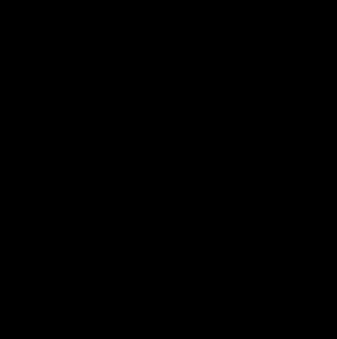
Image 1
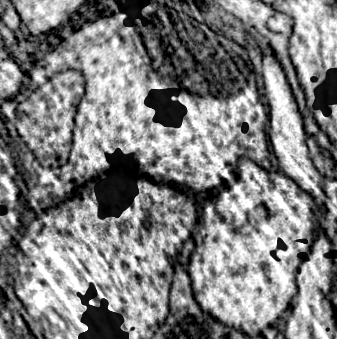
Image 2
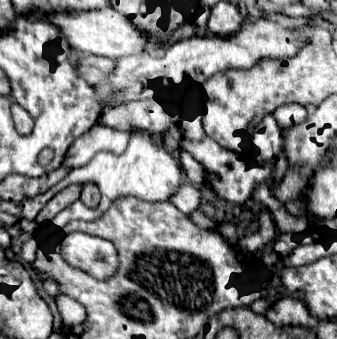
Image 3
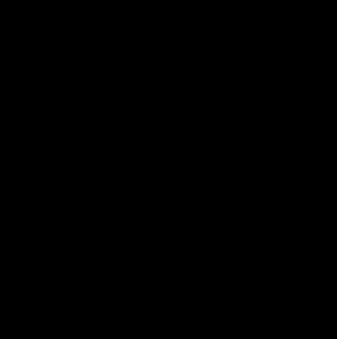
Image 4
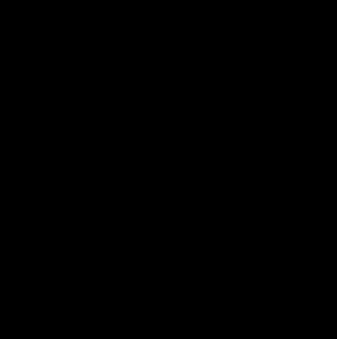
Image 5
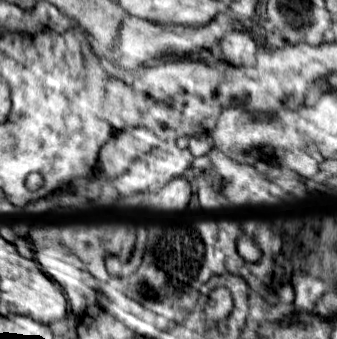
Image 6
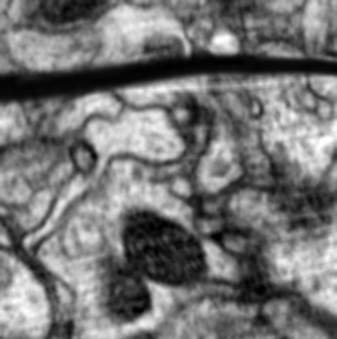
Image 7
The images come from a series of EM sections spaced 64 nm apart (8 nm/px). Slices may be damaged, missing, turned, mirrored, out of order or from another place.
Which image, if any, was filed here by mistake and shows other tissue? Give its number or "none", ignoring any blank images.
2

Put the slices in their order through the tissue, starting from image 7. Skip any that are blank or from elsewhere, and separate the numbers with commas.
7, 3, 6

